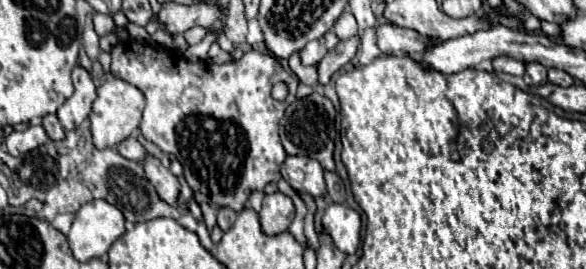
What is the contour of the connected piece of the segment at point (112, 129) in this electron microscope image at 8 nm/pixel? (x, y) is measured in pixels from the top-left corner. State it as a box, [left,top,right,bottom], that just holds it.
[89,78,145,148]

